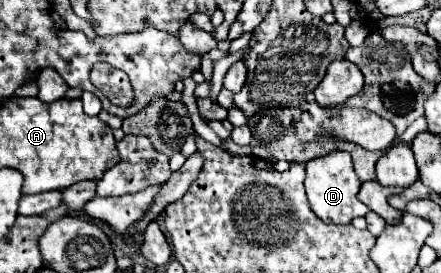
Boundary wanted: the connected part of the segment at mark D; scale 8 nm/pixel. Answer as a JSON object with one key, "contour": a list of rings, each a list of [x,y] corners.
{"contour":[[[344,151],[340,153],[330,153],[318,159],[312,159],[306,163],[306,195],[310,209],[318,219],[324,223],[334,223],[334,225],[348,225],[356,217],[364,217],[370,209],[358,201],[358,191],[360,191],[360,179],[354,171],[350,155]]]}

